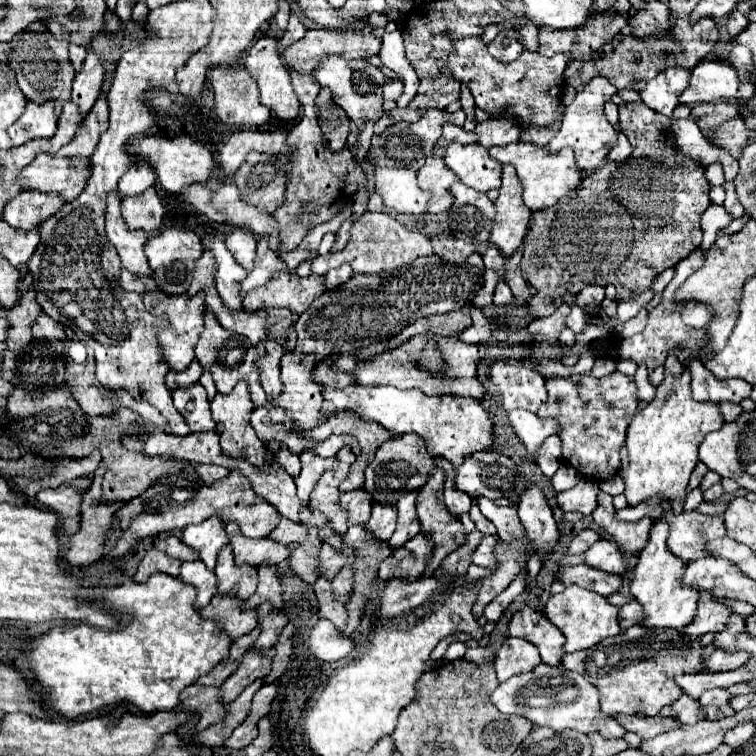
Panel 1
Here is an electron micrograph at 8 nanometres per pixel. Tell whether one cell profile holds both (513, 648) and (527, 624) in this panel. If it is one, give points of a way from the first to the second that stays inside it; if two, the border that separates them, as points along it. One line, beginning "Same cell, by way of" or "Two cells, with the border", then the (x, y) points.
Two cells, with the border (509, 637), (523, 638), (523, 640), (527, 640), (527, 642), (535, 644), (535, 646), (539, 649), (542, 658), (542, 663)

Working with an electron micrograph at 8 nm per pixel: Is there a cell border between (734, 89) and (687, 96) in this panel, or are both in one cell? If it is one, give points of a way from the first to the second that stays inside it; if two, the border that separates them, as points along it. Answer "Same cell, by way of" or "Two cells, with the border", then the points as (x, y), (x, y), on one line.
Same cell, by way of (710, 91)

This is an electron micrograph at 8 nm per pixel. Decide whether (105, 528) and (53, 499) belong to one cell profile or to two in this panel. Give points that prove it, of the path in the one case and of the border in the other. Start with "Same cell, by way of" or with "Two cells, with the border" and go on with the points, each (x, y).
Two cells, with the border (68, 538), (70, 538), (73, 534), (76, 534), (80, 530), (80, 505), (82, 504), (83, 496), (85, 495), (87, 486)

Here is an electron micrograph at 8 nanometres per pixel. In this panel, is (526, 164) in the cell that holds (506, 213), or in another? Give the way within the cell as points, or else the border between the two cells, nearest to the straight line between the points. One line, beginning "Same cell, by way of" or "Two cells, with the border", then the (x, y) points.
Two cells, with the border (502, 165), (512, 164), (512, 167), (516, 168), (516, 175), (523, 185), (524, 203), (532, 211)

